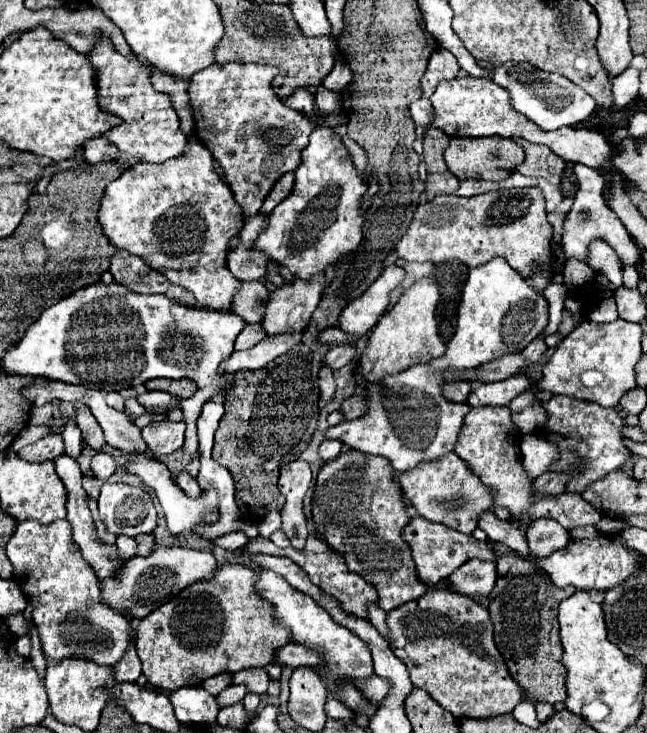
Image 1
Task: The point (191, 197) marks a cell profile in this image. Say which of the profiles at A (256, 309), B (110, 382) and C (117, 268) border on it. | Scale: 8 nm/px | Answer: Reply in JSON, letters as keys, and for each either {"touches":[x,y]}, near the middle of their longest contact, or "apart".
{"A":{"touches":[233,296]},"B":{"touches":[210,309]},"C":{"touches":[146,264]}}

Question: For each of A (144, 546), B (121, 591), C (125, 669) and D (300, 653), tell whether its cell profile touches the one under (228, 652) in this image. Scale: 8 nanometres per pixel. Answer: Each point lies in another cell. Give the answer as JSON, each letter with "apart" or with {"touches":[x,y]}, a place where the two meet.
{"A":"apart","B":{"touches":[176,595]},"C":{"touches":[138,656]},"D":{"touches":[277,649]}}

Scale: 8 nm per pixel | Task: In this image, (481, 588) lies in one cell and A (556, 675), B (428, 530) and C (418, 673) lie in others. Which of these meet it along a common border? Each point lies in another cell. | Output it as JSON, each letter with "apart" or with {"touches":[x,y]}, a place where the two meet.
{"A":{"touches":[496,578]},"B":{"touches":[468,561]},"C":{"touches":[463,594]}}

